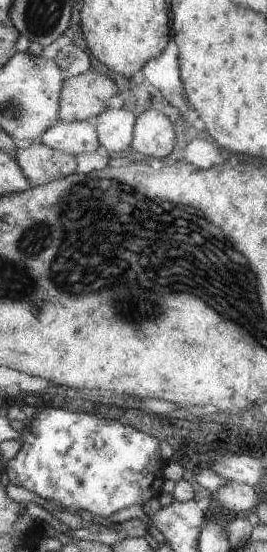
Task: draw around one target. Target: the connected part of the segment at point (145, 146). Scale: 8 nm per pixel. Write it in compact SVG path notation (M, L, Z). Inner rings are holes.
M142 105L137 111L136 132L131 153L140 154L144 160L160 158L166 161L166 158L174 156L174 148L176 148L176 132L170 118L160 111Z

